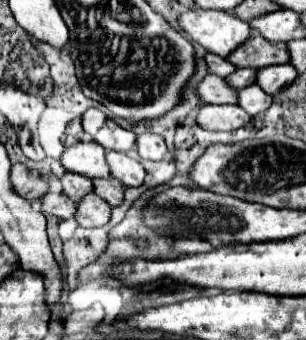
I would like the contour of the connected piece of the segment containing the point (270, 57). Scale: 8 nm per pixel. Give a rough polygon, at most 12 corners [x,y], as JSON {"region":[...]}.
{"region":[[253,32],[227,60],[237,68],[289,62],[285,42]]}

